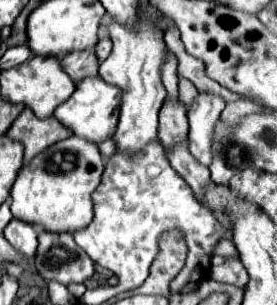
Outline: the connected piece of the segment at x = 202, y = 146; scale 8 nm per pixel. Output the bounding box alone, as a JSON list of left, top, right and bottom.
[188,95,224,167]

